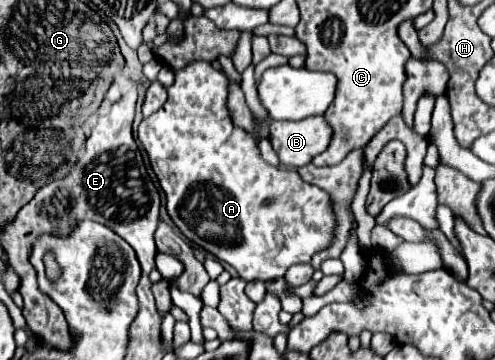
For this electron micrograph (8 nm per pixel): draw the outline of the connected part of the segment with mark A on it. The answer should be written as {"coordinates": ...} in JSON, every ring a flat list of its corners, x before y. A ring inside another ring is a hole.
{"coordinates":[[190,62,186,64,184,68,176,70,174,72,174,84,168,88,168,100,166,104,154,114,154,116,148,116,140,122,138,126,138,140,140,144,144,146,148,158,150,158,150,164,152,164,152,170,166,194,166,206,168,206,168,214,170,218,174,220,174,224,180,228,180,232,192,240,194,244,206,248,210,254,214,254,218,260,222,262,228,262,242,280,246,282,254,282,254,280,260,280,260,282,266,282,266,280,274,280,278,276,284,276,284,272,294,266,294,264,304,264,304,262,310,262,310,258,324,250,326,246,330,246,330,240,332,240,332,230,334,230,334,214,332,214,332,208,330,208,330,196,314,186,314,184,308,184,300,178,300,174,296,170,288,170,288,168,274,168,274,166,268,166,262,158,260,158,260,150,258,150,258,144,254,140,254,136,242,128,236,128,230,120,230,114,228,114,228,108,226,108,226,94,228,94,228,80,226,76,220,72,220,70,214,70,210,62]]}

